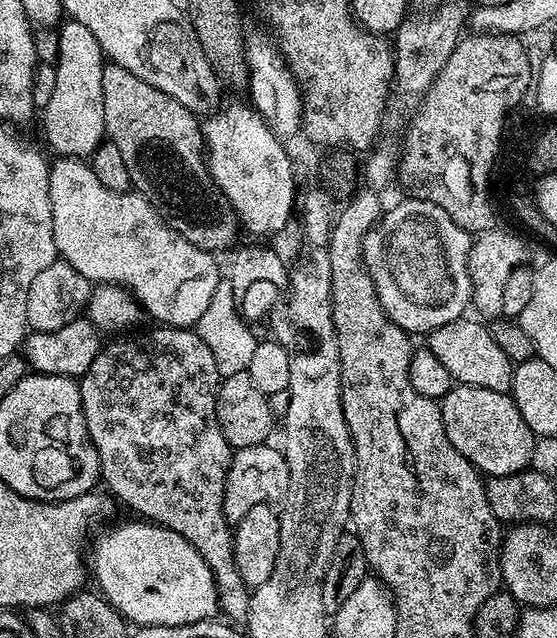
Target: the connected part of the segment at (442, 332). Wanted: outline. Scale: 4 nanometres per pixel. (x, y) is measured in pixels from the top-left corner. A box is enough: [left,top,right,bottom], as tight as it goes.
[426,320,513,393]

